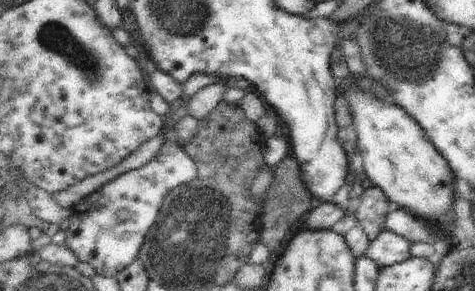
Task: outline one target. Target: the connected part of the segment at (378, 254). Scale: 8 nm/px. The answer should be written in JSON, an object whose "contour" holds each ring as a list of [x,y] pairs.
{"contour":[[[386,229],[372,242],[367,255],[375,259],[382,268],[389,268],[408,259],[412,255],[412,245],[409,238]]]}

